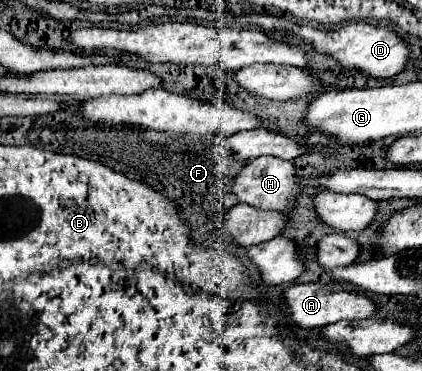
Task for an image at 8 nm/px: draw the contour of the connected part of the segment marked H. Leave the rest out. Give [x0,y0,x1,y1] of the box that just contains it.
[231,157,299,211]

